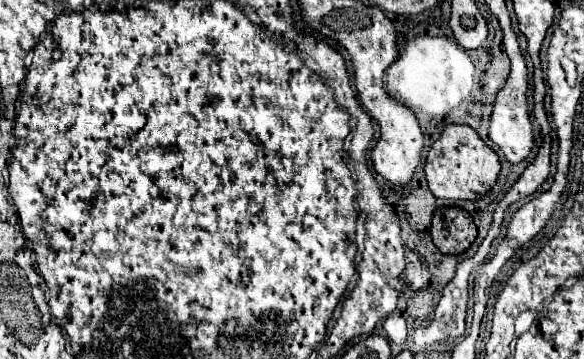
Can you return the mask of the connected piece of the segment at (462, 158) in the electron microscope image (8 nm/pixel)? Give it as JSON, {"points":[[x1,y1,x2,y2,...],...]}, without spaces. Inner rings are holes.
{"points":[[449,124,443,130,441,138,433,144,425,164,429,190,433,192,435,198,447,198,447,200,483,198,497,182,499,172,501,172,499,156,479,138,479,134,471,126,461,124]]}

